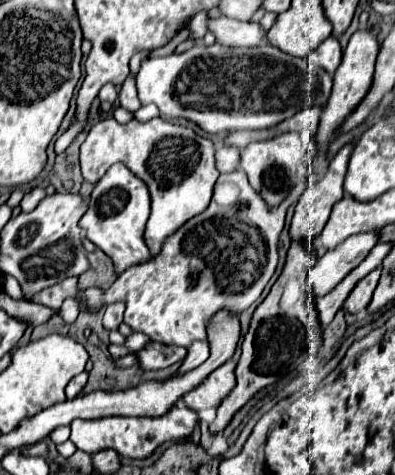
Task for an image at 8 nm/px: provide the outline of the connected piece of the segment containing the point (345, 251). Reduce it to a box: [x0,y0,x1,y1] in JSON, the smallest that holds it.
[307,231,379,297]

